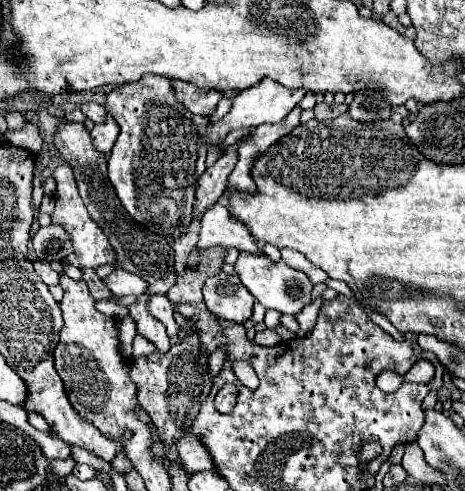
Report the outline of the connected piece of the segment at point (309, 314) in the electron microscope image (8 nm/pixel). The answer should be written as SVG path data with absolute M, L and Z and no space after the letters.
M318 297L318 299L314 299L310 305L306 305L306 307L296 315L296 319L298 319L298 323L300 323L300 329L298 329L296 337L306 337L306 335L310 333L310 329L314 327L314 323L316 323L316 319L318 319L318 311L320 311L322 303L324 303L324 299Z

